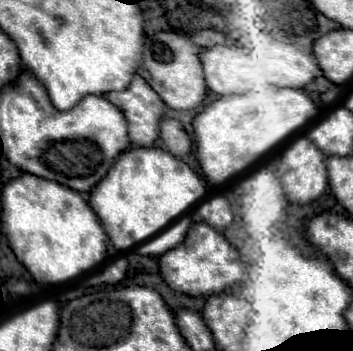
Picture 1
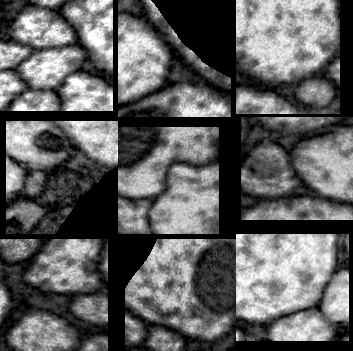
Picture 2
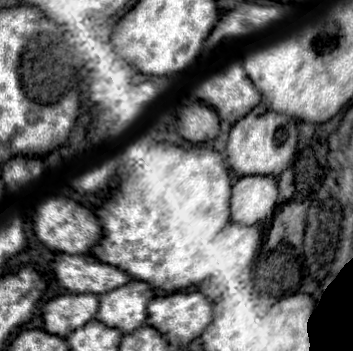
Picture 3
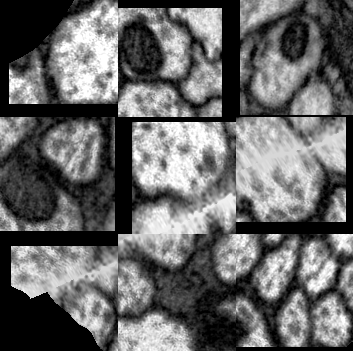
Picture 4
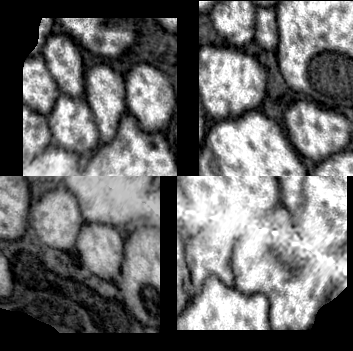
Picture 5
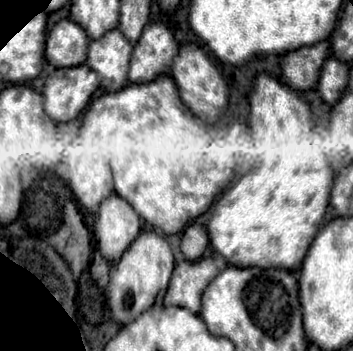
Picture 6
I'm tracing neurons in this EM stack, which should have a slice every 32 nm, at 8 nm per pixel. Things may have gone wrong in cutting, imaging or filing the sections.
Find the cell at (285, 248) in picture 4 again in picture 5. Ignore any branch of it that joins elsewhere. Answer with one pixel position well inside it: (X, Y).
(104, 90)

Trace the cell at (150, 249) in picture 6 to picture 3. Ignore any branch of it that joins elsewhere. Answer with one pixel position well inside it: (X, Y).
(264, 144)

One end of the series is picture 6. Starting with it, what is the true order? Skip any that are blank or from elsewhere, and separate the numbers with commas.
6, 3, 2, 1, 5, 4

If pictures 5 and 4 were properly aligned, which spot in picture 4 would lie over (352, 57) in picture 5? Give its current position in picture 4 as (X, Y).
(4, 204)

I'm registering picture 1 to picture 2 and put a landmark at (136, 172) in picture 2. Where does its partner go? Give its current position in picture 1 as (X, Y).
(91, 129)

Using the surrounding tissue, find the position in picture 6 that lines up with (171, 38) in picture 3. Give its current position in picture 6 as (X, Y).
(328, 280)

